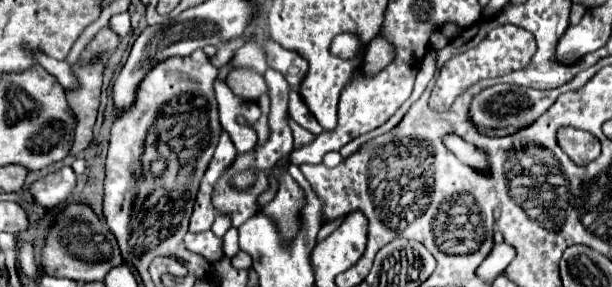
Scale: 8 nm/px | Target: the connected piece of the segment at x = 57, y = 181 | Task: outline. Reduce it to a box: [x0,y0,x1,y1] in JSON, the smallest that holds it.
[30,166,76,210]

